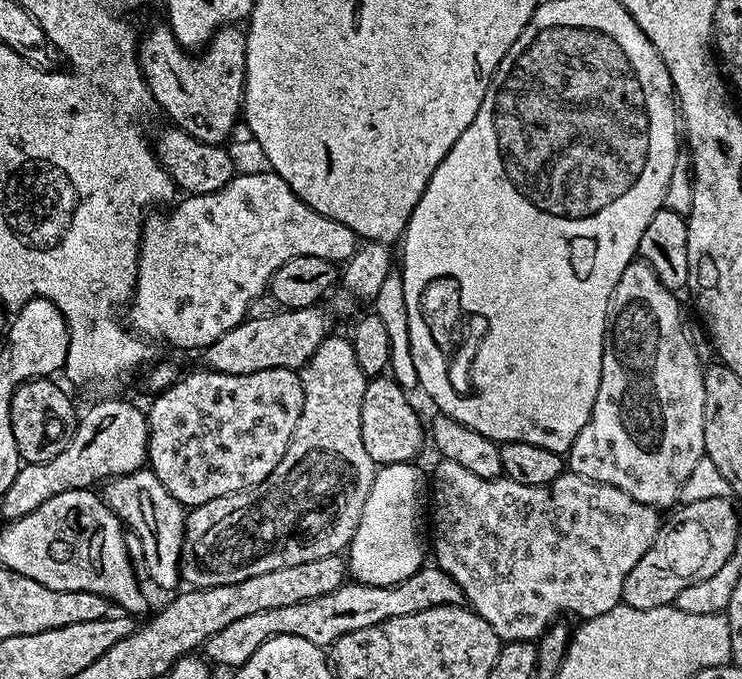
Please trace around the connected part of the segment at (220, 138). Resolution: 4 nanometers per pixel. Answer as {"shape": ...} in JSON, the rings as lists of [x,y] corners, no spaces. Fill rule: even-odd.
{"shape":[[[167,23],[156,24],[148,33],[143,33],[138,44],[140,74],[150,90],[155,107],[169,116],[175,127],[198,138],[198,142],[223,145],[232,132],[236,120],[241,119],[244,107],[244,83],[246,82],[246,38],[247,31],[240,26],[220,28],[199,54],[193,54],[174,38]]]}

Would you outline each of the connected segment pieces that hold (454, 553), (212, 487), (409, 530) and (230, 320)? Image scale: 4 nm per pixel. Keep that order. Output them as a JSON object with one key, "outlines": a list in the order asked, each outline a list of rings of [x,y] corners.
{"outlines":[[[[443,458],[437,461],[436,469],[430,472],[430,552],[431,555],[432,552],[436,555],[435,567],[446,570],[450,578],[458,582],[458,586],[464,591],[464,599],[472,611],[477,612],[486,622],[490,622],[494,634],[498,634],[504,642],[509,640],[539,641],[545,629],[551,627],[551,624],[559,617],[556,616],[559,612],[569,612],[570,615],[580,616],[579,619],[585,621],[598,614],[606,614],[606,610],[614,610],[614,606],[621,603],[626,576],[637,565],[638,560],[646,554],[646,550],[650,549],[660,530],[662,516],[657,509],[638,503],[618,486],[587,480],[571,470],[565,471],[550,484],[522,486],[507,478],[495,480],[478,478],[478,474],[470,474],[470,470],[458,466],[458,462],[450,462]]],[[[279,368],[278,370],[258,370],[258,374],[222,374],[211,370],[199,370],[200,372],[188,372],[177,378],[165,392],[155,393],[152,405],[147,405],[146,415],[148,418],[148,458],[150,470],[166,486],[166,490],[178,503],[183,504],[185,509],[191,510],[210,502],[214,498],[229,496],[235,492],[241,492],[247,488],[258,486],[272,473],[274,466],[282,462],[282,454],[286,454],[286,446],[290,446],[290,438],[298,426],[298,418],[302,414],[304,405],[304,391],[299,375],[293,369]]],[[[409,462],[407,464],[385,464],[377,467],[376,477],[374,478],[374,486],[370,486],[370,494],[366,498],[366,506],[362,506],[362,518],[358,522],[358,530],[354,530],[354,538],[348,543],[346,549],[346,568],[350,573],[353,581],[361,584],[373,584],[374,586],[390,586],[402,582],[406,578],[410,578],[410,574],[417,572],[425,563],[424,552],[426,556],[426,536],[420,531],[426,528],[426,472],[419,468],[419,463]]],[[[263,171],[237,174],[226,187],[210,196],[185,195],[177,208],[153,211],[145,219],[140,233],[140,258],[136,261],[136,288],[126,308],[127,323],[141,337],[169,340],[176,348],[203,350],[244,321],[254,301],[265,295],[268,279],[282,262],[299,256],[343,262],[355,254],[358,237],[350,226],[310,210],[277,172]]]]}

